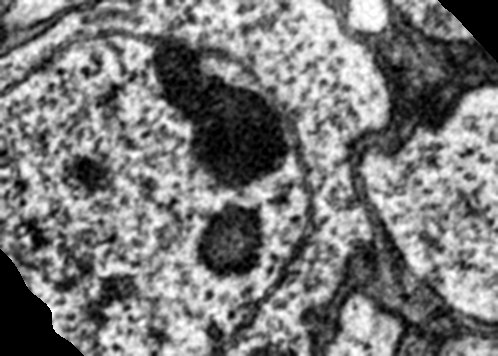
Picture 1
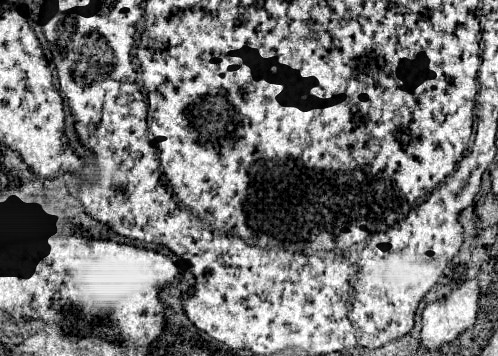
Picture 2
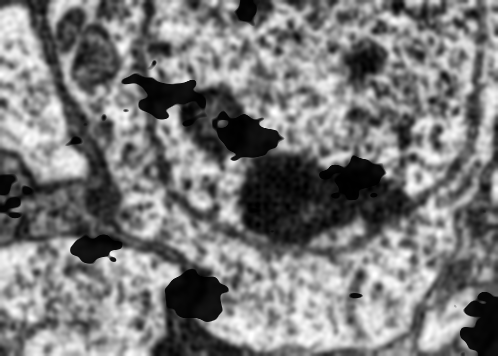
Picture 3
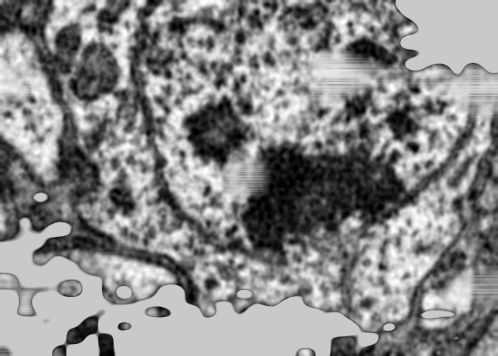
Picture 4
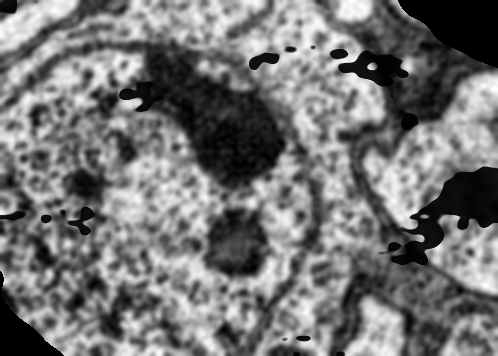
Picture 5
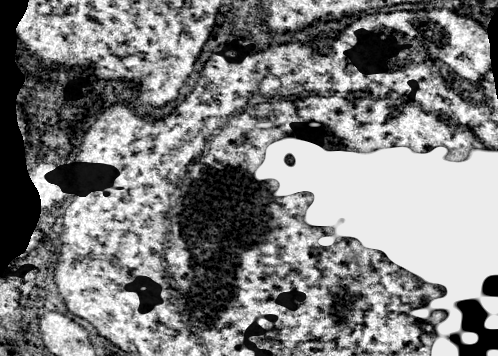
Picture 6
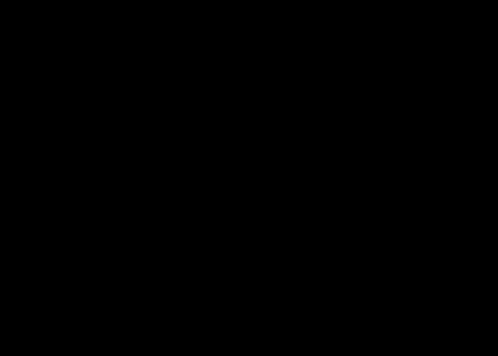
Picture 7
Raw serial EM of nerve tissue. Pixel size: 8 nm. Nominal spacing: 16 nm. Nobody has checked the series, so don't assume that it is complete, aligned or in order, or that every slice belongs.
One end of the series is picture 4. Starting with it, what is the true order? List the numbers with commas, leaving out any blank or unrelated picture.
4, 2, 5, 3, 1, 6

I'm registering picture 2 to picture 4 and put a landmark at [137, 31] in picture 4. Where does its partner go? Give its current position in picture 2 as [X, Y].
[134, 19]

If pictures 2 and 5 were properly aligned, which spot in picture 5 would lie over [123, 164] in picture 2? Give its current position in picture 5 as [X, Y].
[333, 273]

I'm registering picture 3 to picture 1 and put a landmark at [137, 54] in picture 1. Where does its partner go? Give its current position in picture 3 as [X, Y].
[416, 180]

